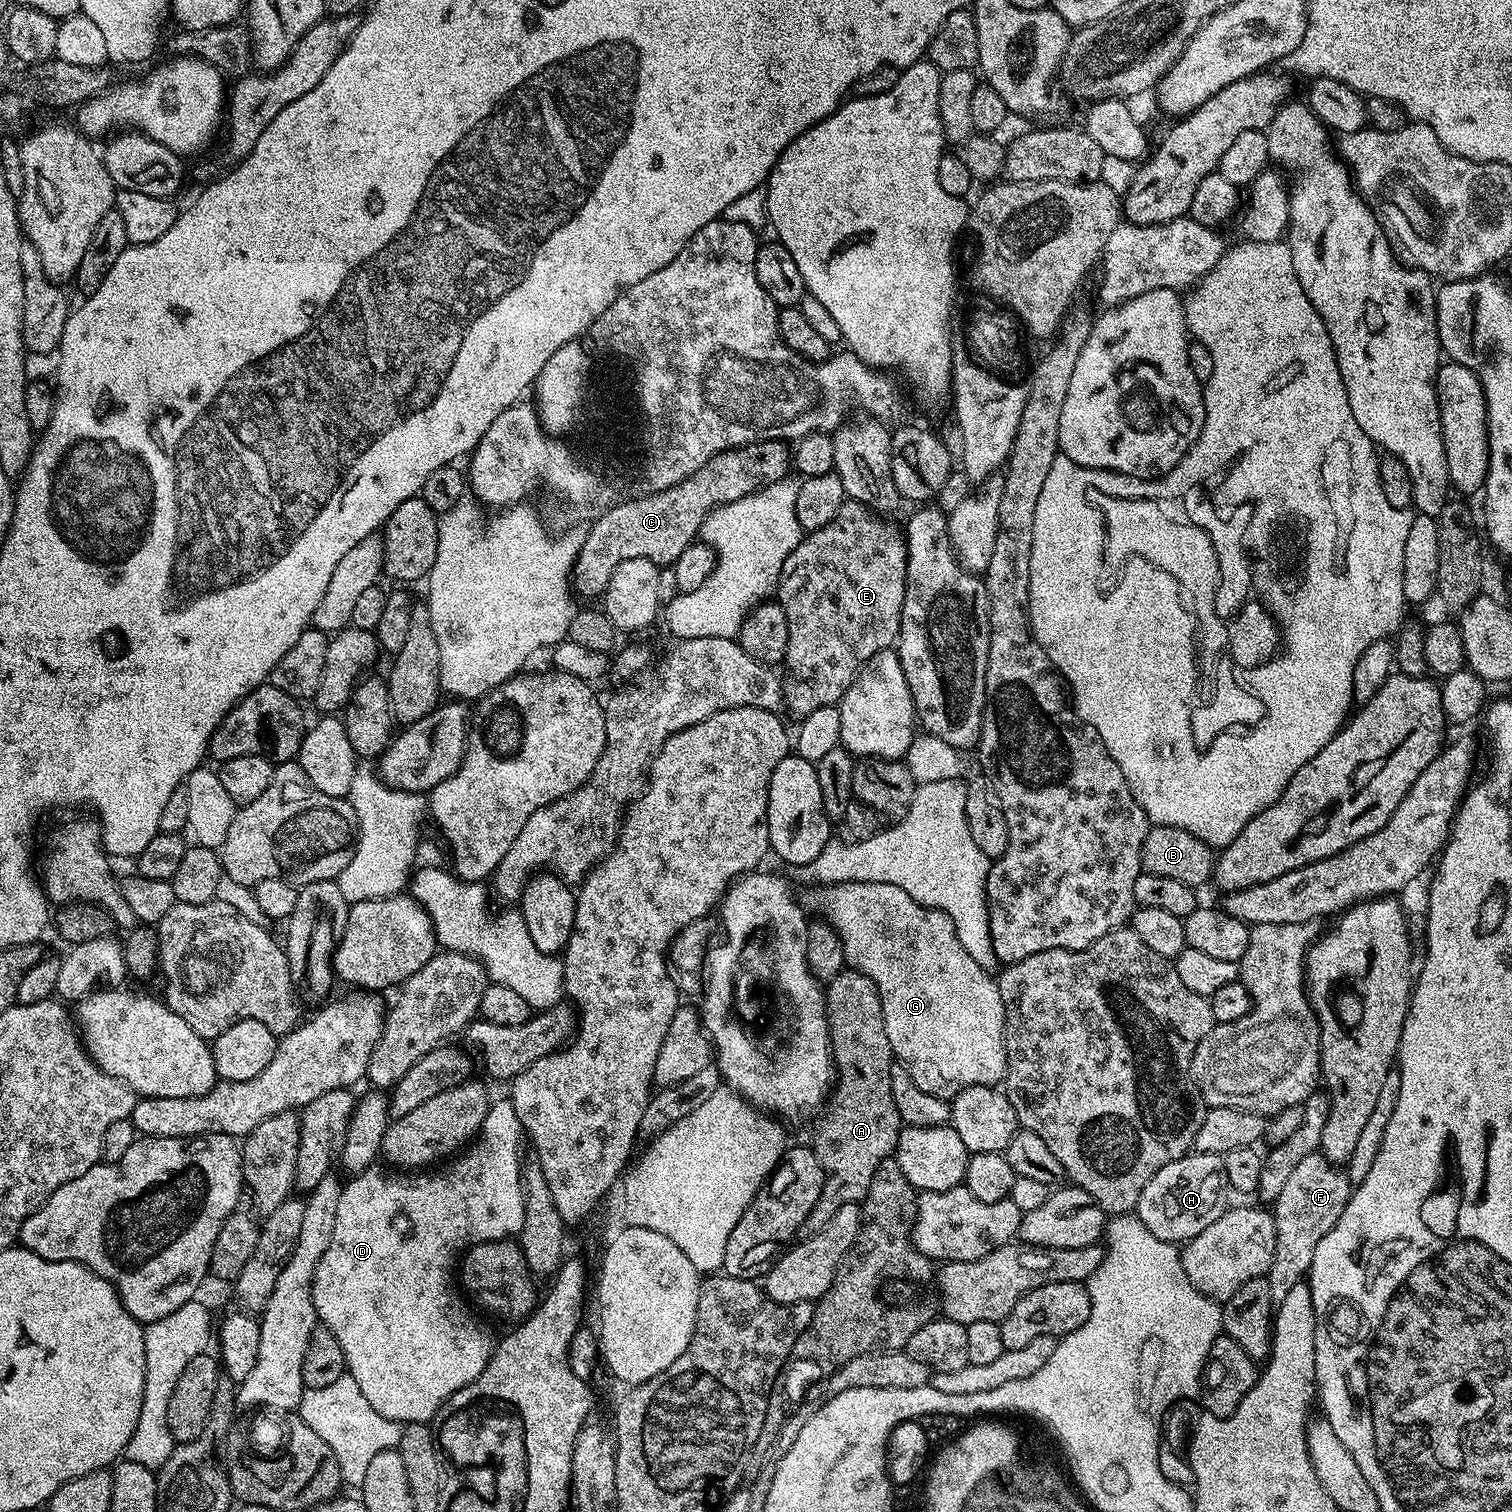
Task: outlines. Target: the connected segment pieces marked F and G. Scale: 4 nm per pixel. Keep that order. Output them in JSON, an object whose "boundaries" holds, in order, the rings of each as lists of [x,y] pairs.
{"boundaries":[[[[1318,1150],[1306,1154],[1306,1158],[1298,1162],[1271,1209],[1276,1227],[1276,1241],[1274,1262],[1266,1279],[1273,1301],[1279,1302],[1286,1298],[1290,1286],[1298,1286],[1307,1277],[1314,1262],[1314,1250],[1318,1250],[1318,1242],[1322,1242],[1322,1238],[1330,1234],[1334,1222],[1342,1218],[1342,1210],[1346,1210],[1353,1187],[1347,1171],[1329,1162]]],[[[846,882],[813,888],[807,907],[827,920],[838,938],[842,938],[847,967],[866,974],[878,986],[886,1038],[890,1038],[893,1057],[907,1068],[918,1087],[926,1090],[926,1094],[951,1098],[963,1088],[999,1085],[1006,1070],[1000,986],[989,969],[978,966],[966,954],[966,946],[958,942],[954,922],[950,922],[946,913],[914,902],[902,886],[886,882]]]]}

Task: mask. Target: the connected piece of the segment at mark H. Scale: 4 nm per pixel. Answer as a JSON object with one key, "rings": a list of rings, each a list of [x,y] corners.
{"rings":[[[1193,1151],[1162,1166],[1162,1170],[1158,1170],[1158,1174],[1146,1182],[1146,1190],[1142,1190],[1142,1198],[1138,1198],[1134,1212],[1146,1230],[1150,1230],[1150,1234],[1163,1240],[1187,1242],[1202,1234],[1210,1222],[1222,1215],[1230,1204],[1228,1196],[1230,1197],[1230,1189],[1224,1157]]]}

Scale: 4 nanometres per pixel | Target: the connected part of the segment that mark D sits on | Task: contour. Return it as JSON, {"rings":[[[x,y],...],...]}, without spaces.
{"rings":[[[493,1099],[488,1105],[488,1113],[480,1127],[478,1139],[467,1151],[460,1154],[465,1154],[465,1156],[457,1155],[440,1166],[445,1166],[445,1168],[437,1167],[432,1170],[437,1170],[437,1172],[432,1172],[429,1176],[420,1176],[424,1174],[409,1174],[407,1171],[393,1170],[388,1166],[383,1166],[384,1168],[373,1166],[366,1169],[365,1172],[355,1173],[349,1179],[352,1181],[347,1181],[344,1184],[342,1194],[338,1198],[338,1214],[334,1218],[334,1234],[330,1234],[330,1246],[326,1246],[326,1254],[322,1254],[322,1258],[314,1270],[312,1301],[316,1307],[319,1323],[323,1327],[329,1328],[334,1334],[334,1338],[338,1338],[338,1346],[342,1346],[347,1375],[352,1376],[354,1382],[358,1382],[358,1390],[362,1390],[362,1394],[366,1394],[366,1402],[370,1402],[370,1406],[374,1406],[374,1410],[378,1410],[378,1414],[382,1414],[382,1418],[395,1420],[401,1425],[428,1424],[438,1409],[454,1393],[465,1388],[470,1382],[474,1382],[474,1378],[478,1378],[478,1374],[482,1374],[482,1370],[486,1370],[486,1362],[492,1356],[494,1339],[492,1340],[491,1334],[478,1321],[472,1320],[471,1310],[464,1305],[463,1298],[456,1293],[458,1284],[454,1279],[454,1269],[457,1267],[458,1257],[461,1253],[474,1245],[495,1240],[507,1240],[519,1233],[524,1221],[524,1182],[520,1179],[522,1167],[520,1151],[523,1150],[524,1144],[526,1148],[526,1133],[523,1126],[520,1125],[520,1119],[514,1110],[511,1099]]]}

